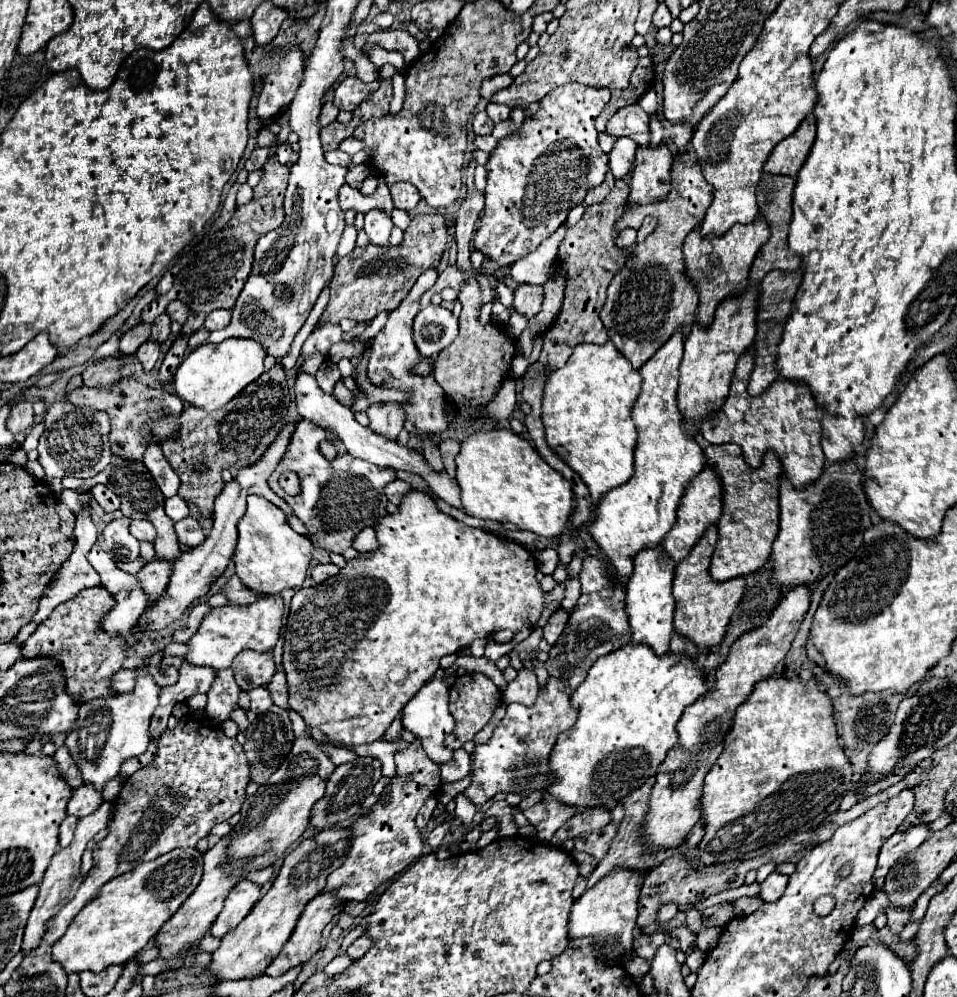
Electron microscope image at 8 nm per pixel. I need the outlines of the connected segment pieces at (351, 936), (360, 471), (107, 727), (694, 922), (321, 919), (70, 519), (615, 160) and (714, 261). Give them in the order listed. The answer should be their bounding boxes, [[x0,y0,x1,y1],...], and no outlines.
[[338,926,366,955],[269,420,395,554],[65,660,159,792],[679,906,703,932],[266,894,343,976],[59,506,75,538],[609,138,637,178],[683,218,769,328]]

